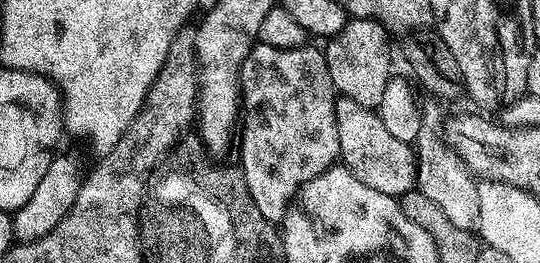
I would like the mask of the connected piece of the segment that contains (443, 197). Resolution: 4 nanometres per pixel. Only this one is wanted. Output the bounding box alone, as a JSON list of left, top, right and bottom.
[415,121,479,231]

